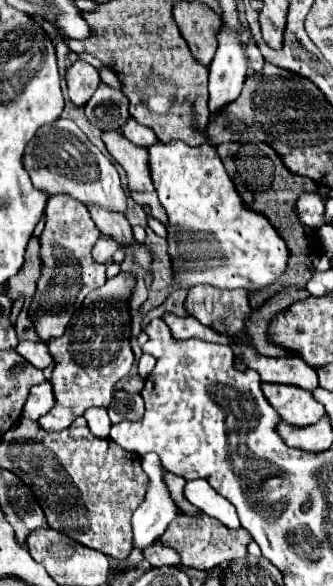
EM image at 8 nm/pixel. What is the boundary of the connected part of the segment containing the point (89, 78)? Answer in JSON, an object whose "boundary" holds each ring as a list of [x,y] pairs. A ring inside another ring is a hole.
{"boundary":[[[75,61],[69,69],[67,69],[67,91],[69,91],[69,99],[83,107],[85,101],[89,101],[89,97],[95,93],[95,89],[99,87],[101,77],[99,71],[85,63],[85,61]]]}

